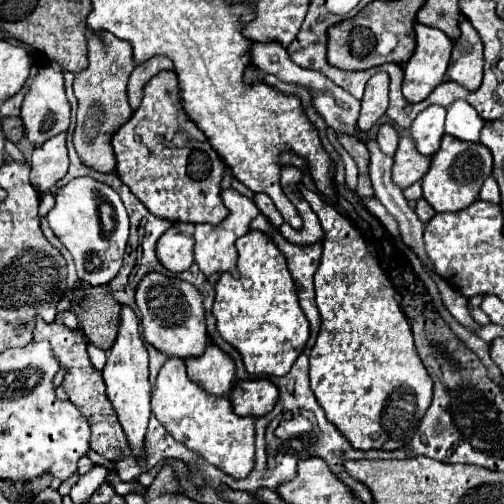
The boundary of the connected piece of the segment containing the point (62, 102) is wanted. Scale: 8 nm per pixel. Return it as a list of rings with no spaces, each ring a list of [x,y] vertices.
[[[43,65],[39,67],[37,75],[31,81],[31,87],[23,99],[21,105],[21,119],[25,125],[25,133],[27,139],[33,145],[41,145],[47,139],[55,137],[61,131],[67,131],[69,127],[69,115],[71,115],[71,107],[69,101],[65,97],[65,87],[63,87],[63,71],[57,71],[53,65]]]

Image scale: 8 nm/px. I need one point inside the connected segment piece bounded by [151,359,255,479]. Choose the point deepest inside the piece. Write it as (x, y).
(208, 425)

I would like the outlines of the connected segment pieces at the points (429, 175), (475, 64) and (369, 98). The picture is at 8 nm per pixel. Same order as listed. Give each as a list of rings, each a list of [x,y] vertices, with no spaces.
[[[443,135],[439,151],[431,155],[431,167],[421,179],[423,197],[437,213],[461,211],[479,197],[479,189],[483,181],[491,175],[491,169],[493,169],[493,159],[491,151],[485,145],[459,141],[451,135]]]
[[[461,19],[461,37],[453,45],[447,79],[459,83],[467,91],[475,91],[483,79],[483,43],[467,19]]]
[[[377,73],[369,79],[365,87],[365,95],[361,99],[361,115],[357,127],[361,131],[369,131],[387,111],[389,105],[389,77],[387,73]]]

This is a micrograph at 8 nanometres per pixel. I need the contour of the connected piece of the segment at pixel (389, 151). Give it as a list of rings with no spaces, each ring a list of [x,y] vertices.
[[[383,123],[379,127],[379,133],[377,133],[377,145],[379,145],[379,149],[385,155],[393,157],[395,149],[397,149],[397,141],[399,141],[399,131],[391,123]]]

